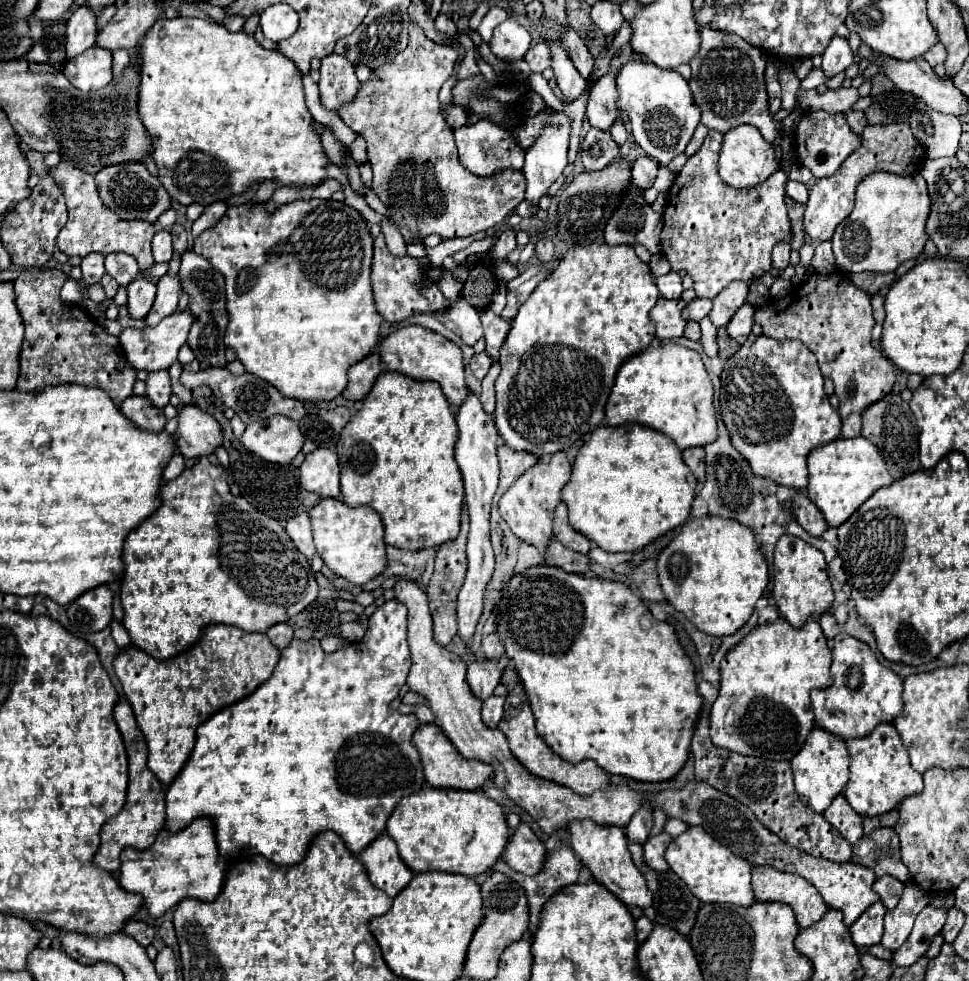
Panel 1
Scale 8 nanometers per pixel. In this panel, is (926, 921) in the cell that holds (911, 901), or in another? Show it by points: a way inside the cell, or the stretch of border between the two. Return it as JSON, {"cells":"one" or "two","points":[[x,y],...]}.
{"cells":"two","points":[[894,952],[899,950],[899,947],[902,947],[909,938],[917,915],[927,905],[931,904]]}

